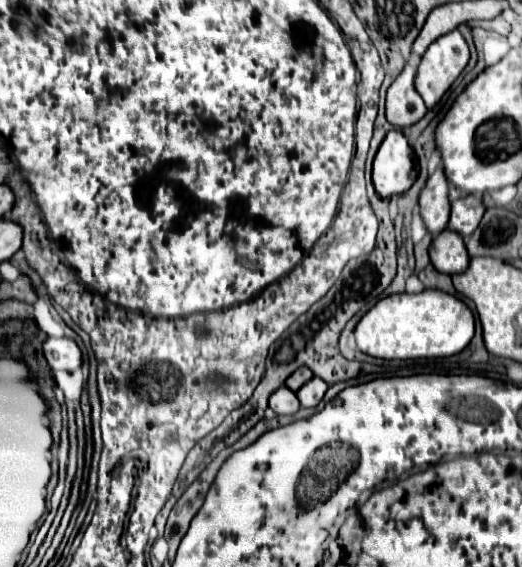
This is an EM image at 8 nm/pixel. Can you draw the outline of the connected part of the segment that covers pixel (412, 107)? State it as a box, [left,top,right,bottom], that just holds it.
[385,62,427,128]

